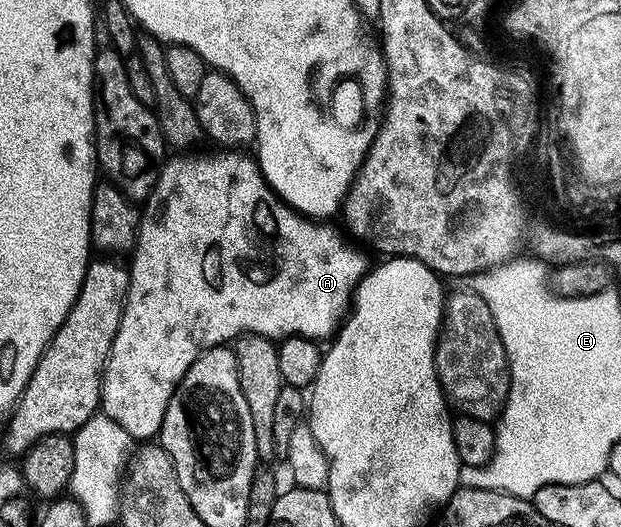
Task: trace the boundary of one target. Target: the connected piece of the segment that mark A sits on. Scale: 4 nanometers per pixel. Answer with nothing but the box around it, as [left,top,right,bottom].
[102,151,370,439]

